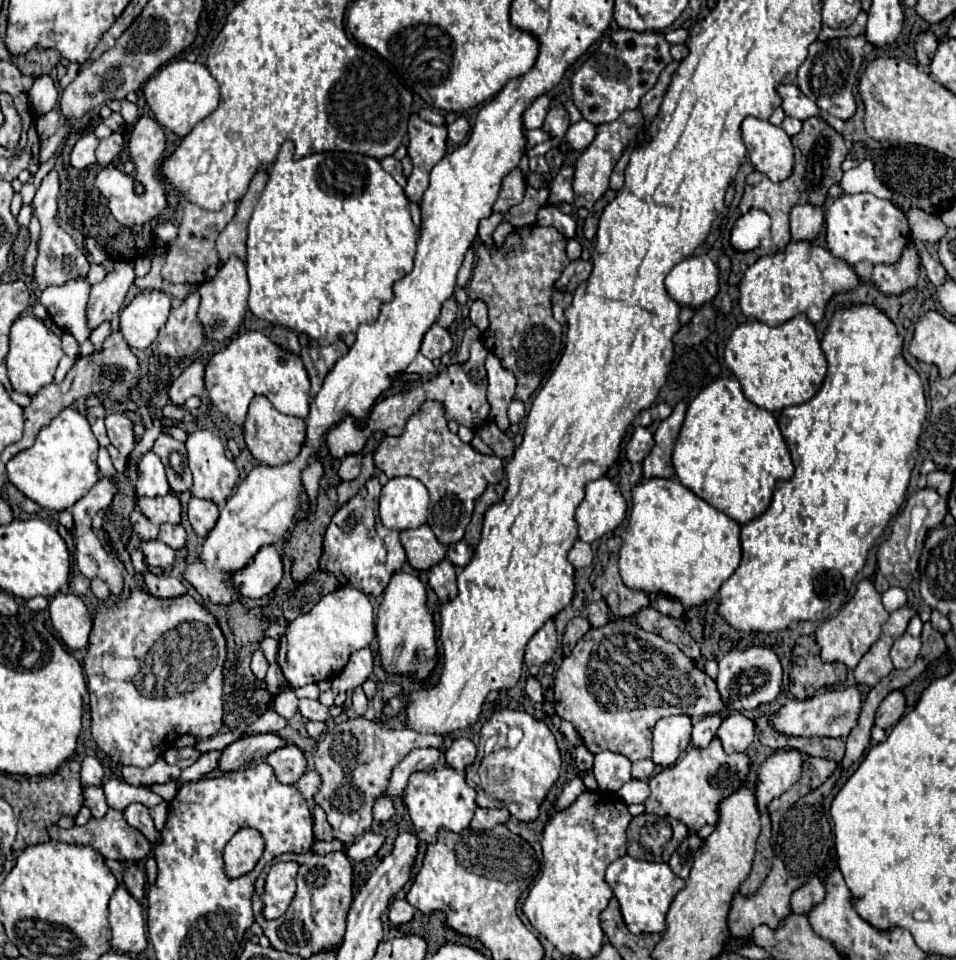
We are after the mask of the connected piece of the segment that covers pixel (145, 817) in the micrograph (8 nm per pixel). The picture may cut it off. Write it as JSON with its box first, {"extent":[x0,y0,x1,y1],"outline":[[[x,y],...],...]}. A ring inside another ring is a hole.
{"extent":[123,803,159,841],"outline":[[[131,803],[125,811],[123,811],[123,815],[125,815],[125,821],[131,825],[131,827],[135,827],[135,829],[139,829],[149,841],[159,841],[159,831],[155,829],[155,825],[153,825],[153,819],[151,819],[151,815],[149,815],[149,809],[145,807],[145,805],[141,805],[141,803]]]}

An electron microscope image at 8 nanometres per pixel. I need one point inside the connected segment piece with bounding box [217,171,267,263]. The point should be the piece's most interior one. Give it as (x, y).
(231, 243)

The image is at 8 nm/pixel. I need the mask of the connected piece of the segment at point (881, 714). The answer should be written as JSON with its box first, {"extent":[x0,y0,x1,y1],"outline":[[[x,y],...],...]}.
{"extent":[875,691,905,729],"outline":[[[893,691],[881,701],[875,713],[875,725],[881,729],[889,729],[903,717],[903,713],[905,713],[905,697],[901,691]]]}

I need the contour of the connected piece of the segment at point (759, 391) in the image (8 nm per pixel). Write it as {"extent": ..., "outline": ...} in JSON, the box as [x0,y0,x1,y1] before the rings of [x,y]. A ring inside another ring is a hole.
{"extent":[725,313,827,411],"outline":[[[805,313],[779,327],[769,327],[761,321],[739,325],[727,341],[725,363],[739,379],[745,397],[767,411],[781,411],[809,401],[827,373],[827,359],[819,347],[819,337]]]}

